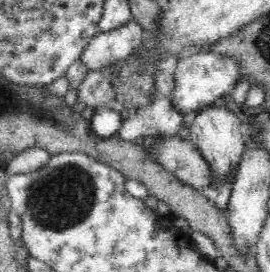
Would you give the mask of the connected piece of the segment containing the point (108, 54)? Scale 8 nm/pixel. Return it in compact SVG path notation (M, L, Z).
M127 23L112 31L97 33L79 55L79 63L90 71L101 71L112 64L127 60L142 49L145 32L137 23Z

